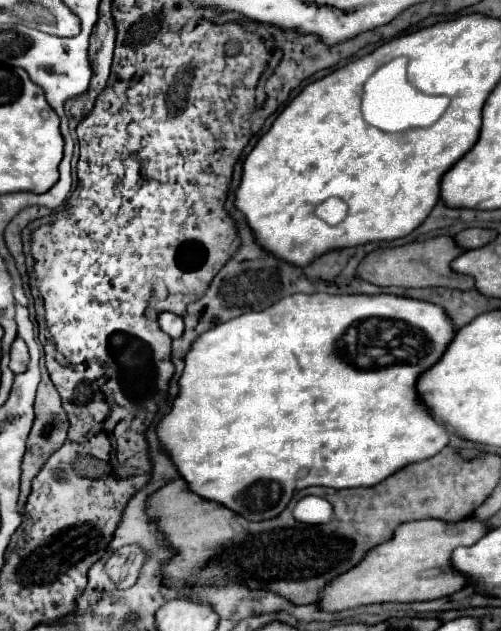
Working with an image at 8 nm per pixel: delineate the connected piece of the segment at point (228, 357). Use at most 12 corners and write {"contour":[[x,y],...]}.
{"contour":[[293,294],[201,334],[157,424],[257,522],[447,446],[443,308]]}

